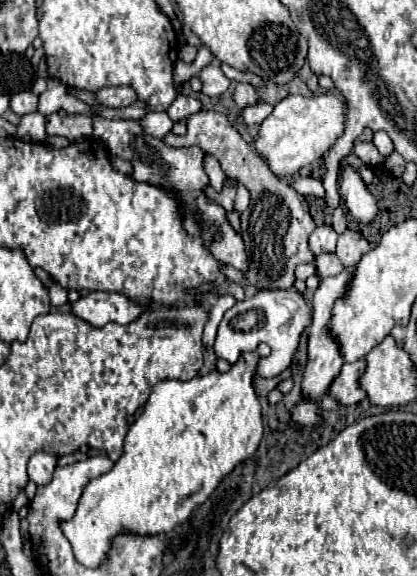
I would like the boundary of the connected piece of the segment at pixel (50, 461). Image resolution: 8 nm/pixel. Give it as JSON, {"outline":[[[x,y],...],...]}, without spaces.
{"outline":[[[35,452],[29,458],[29,464],[27,464],[29,480],[33,480],[37,486],[47,484],[51,480],[51,474],[55,470],[55,464],[57,464],[57,456],[45,454],[45,452]]]}

